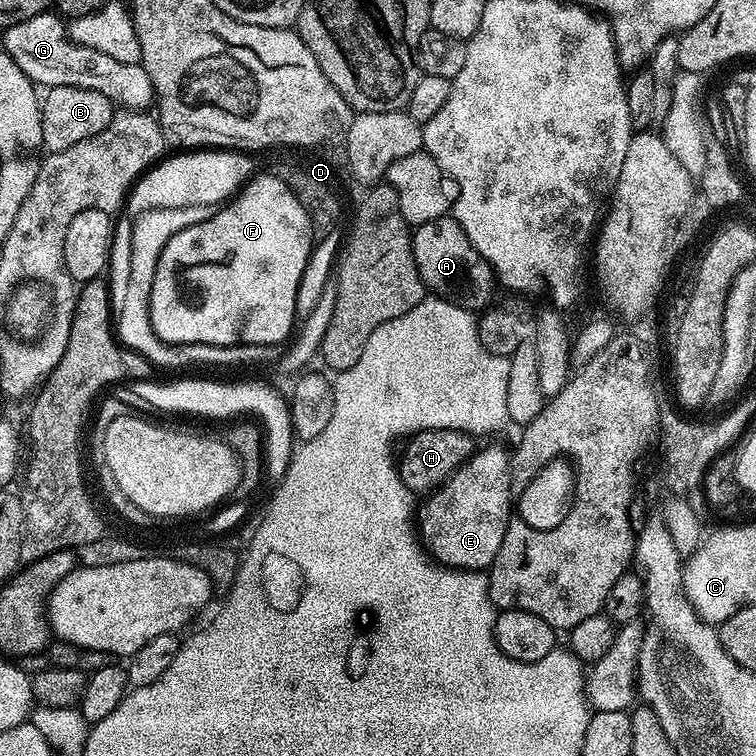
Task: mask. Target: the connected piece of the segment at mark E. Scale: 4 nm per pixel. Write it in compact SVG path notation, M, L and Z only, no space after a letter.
M484 448L473 452L468 463L457 470L446 483L441 484L435 492L427 497L424 509L418 512L418 535L433 560L437 563L445 564L448 568L463 568L469 572L478 572L491 568L494 558L498 554L498 546L502 546L502 538L506 538L506 526L508 521L514 516L514 493L512 491L512 469L510 467L510 456L507 451L503 452L500 448Z

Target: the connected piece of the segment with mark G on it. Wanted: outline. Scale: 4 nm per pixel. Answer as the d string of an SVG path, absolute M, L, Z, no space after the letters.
M45 10L34 18L11 24L9 28L3 29L2 36L3 51L14 58L16 65L37 86L45 89L78 86L86 90L98 90L98 94L106 94L113 105L124 110L148 110L153 107L152 83L143 64L118 62L110 58L110 54L98 54L98 50L75 44L68 39L65 23L55 11Z

